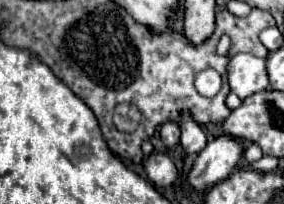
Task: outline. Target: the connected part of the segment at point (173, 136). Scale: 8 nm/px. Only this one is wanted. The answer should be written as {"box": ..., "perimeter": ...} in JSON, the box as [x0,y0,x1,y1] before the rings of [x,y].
{"box":[161,122,179,150],"perimeter":[[[167,122],[161,126],[161,140],[167,150],[175,150],[179,146],[179,126],[177,122]]]}

